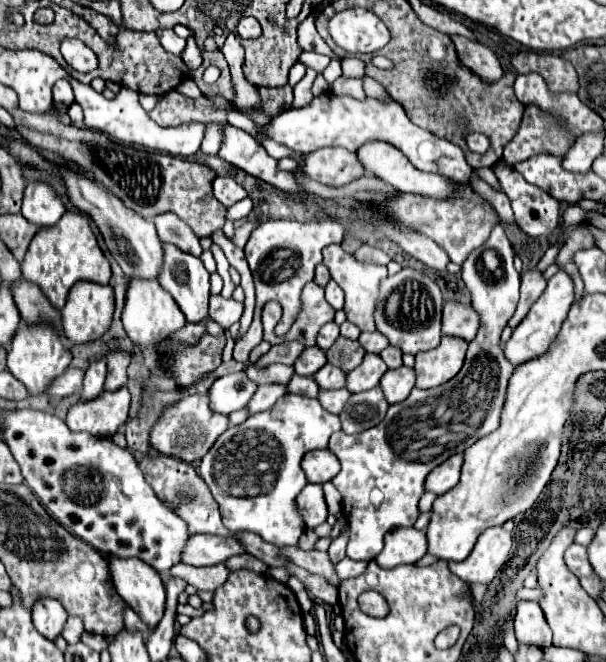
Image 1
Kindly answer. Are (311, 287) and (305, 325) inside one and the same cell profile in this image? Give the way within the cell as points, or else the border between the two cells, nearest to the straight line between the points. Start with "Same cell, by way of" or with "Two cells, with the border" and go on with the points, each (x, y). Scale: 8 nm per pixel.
Same cell, by way of (308, 306)

